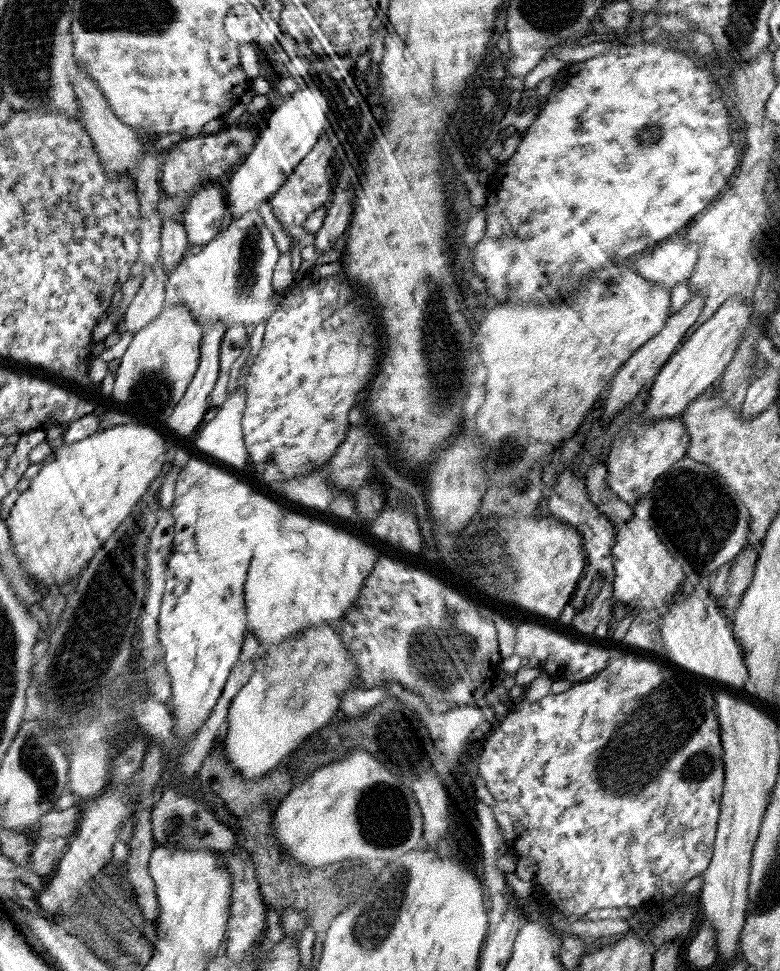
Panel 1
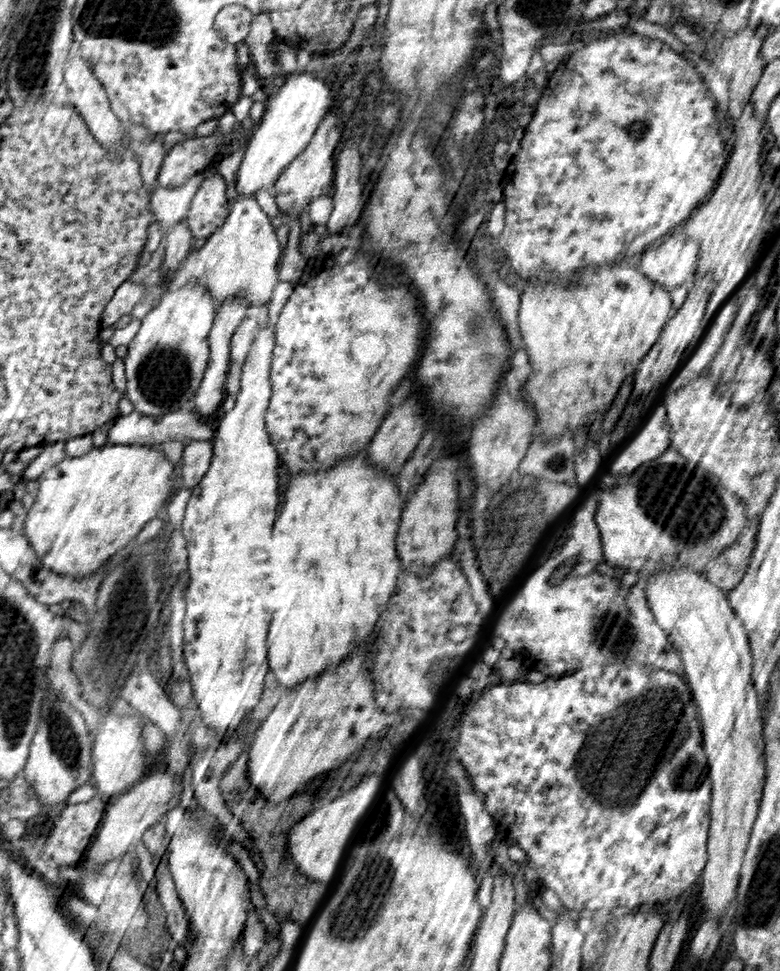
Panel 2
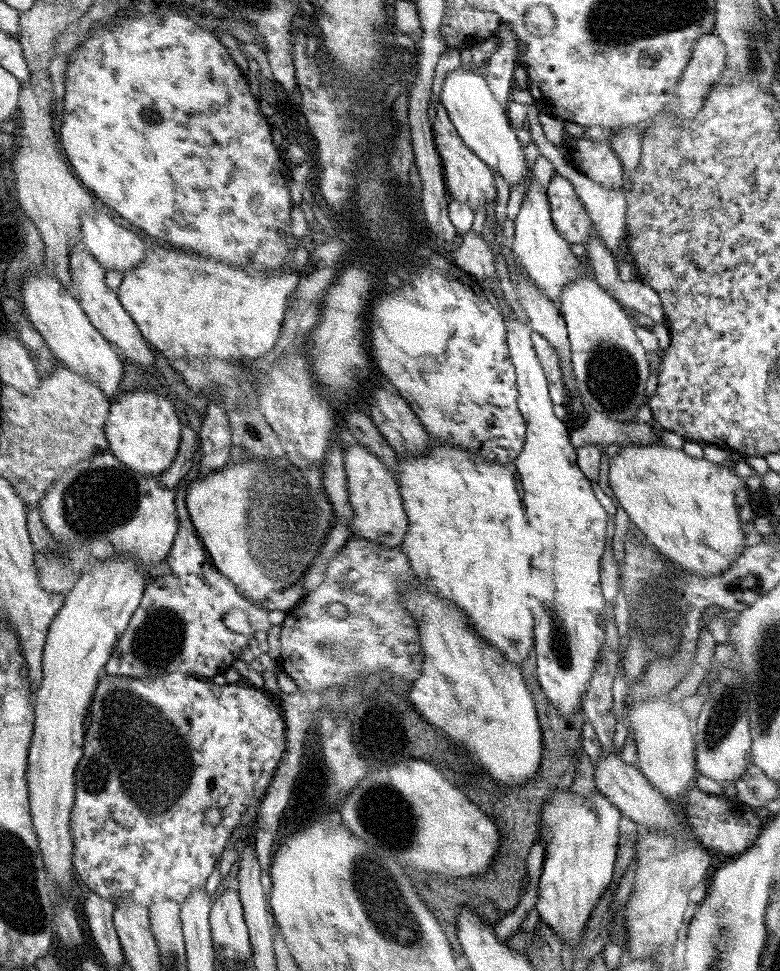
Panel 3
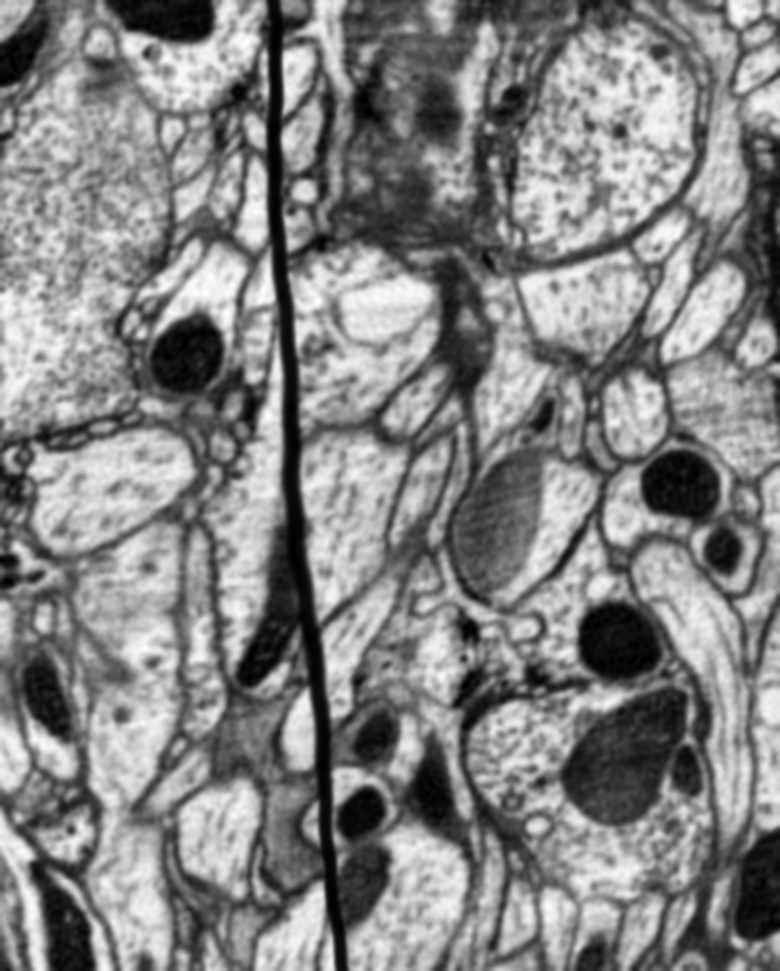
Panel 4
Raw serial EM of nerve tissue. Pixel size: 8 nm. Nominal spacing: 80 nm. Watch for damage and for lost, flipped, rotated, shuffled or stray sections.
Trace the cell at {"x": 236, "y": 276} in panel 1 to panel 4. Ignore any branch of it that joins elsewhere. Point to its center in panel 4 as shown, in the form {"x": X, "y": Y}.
{"x": 253, "y": 227}

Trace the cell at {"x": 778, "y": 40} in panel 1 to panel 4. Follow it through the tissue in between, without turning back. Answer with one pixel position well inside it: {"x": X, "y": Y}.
{"x": 745, "y": 6}

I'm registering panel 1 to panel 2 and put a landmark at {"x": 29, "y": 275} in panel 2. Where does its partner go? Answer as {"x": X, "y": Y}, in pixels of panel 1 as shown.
{"x": 26, "y": 285}

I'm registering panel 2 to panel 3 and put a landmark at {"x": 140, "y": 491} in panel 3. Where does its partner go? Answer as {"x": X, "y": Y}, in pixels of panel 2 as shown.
{"x": 634, "y": 482}

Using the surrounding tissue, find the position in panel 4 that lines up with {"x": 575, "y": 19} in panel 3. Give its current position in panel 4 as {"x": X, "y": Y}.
{"x": 216, "y": 7}

